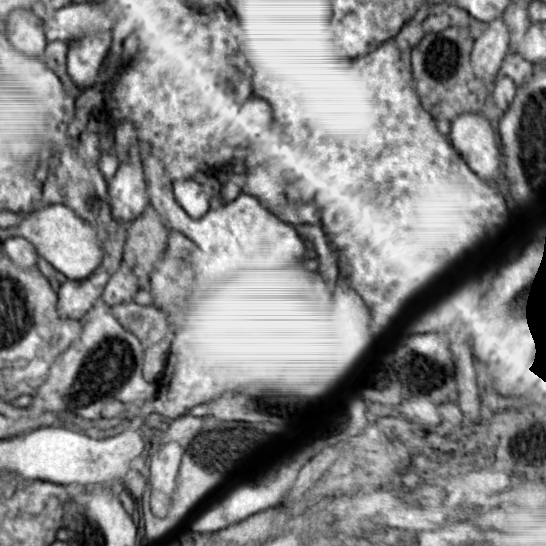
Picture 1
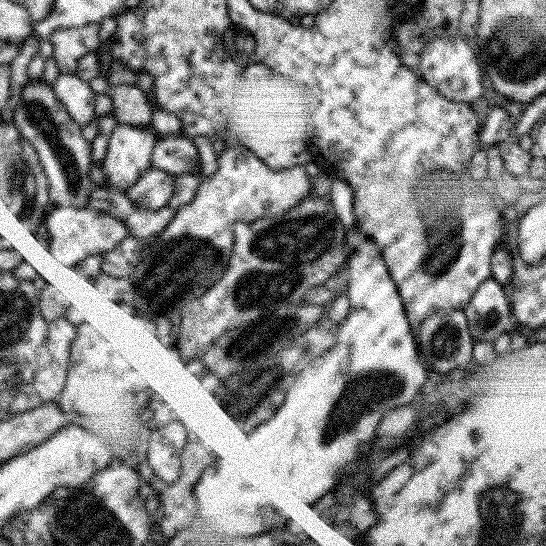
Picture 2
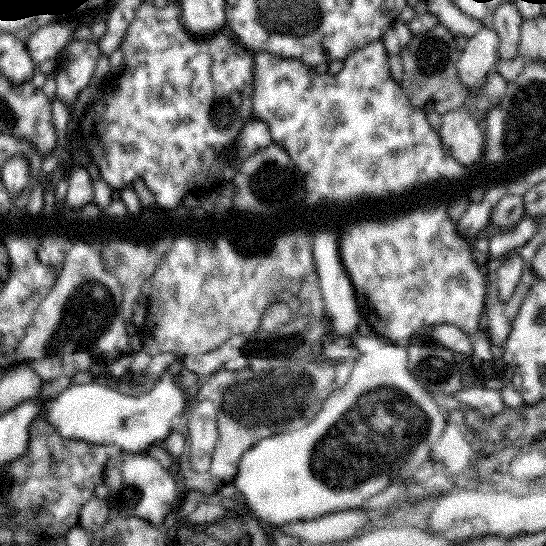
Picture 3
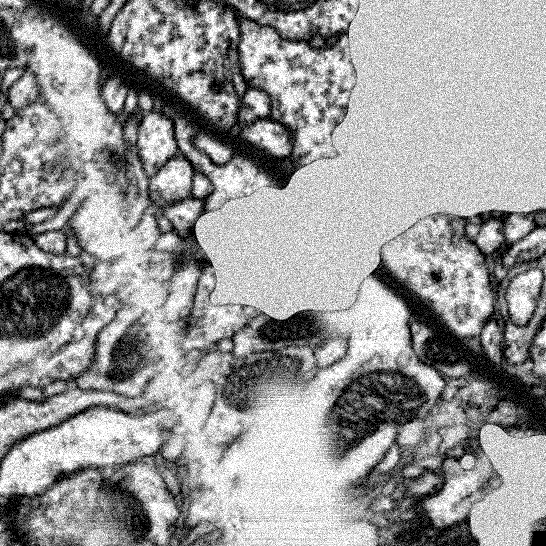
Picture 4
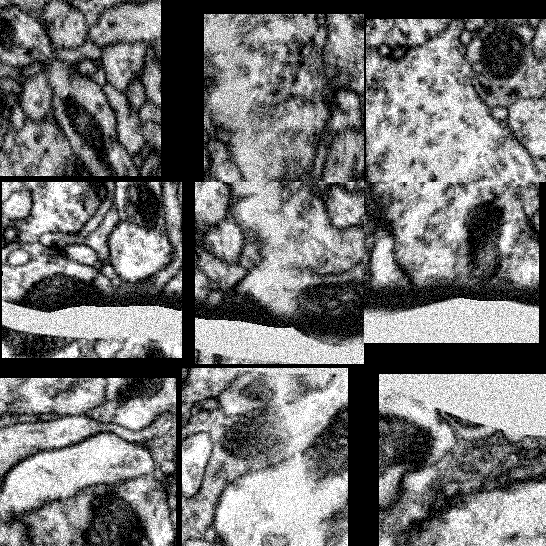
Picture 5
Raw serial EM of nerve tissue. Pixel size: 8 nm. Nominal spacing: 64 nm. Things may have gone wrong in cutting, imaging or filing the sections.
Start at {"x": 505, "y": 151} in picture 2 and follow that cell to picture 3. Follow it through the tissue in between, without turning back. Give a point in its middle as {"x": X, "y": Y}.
{"x": 511, "y": 210}

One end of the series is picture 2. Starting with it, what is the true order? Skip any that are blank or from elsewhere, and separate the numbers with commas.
2, 5, 4, 1, 3

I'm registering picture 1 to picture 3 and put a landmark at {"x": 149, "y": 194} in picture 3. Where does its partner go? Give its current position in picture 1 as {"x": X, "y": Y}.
{"x": 156, "y": 167}

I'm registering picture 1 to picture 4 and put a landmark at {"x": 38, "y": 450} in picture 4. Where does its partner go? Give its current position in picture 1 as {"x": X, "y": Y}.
{"x": 0, "y": 459}

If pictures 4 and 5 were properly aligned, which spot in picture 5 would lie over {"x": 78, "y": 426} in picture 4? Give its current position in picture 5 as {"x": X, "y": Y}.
{"x": 78, "y": 449}

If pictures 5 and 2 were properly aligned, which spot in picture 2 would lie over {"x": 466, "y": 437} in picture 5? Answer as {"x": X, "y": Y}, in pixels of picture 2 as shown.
{"x": 439, "y": 374}

